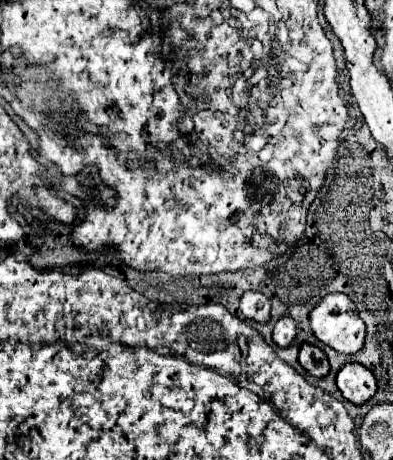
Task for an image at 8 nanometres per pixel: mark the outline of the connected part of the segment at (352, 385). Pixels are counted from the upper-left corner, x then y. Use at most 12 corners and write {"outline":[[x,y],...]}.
{"outline":[[345,363],[337,387],[347,401],[361,405],[377,391],[365,365]]}

